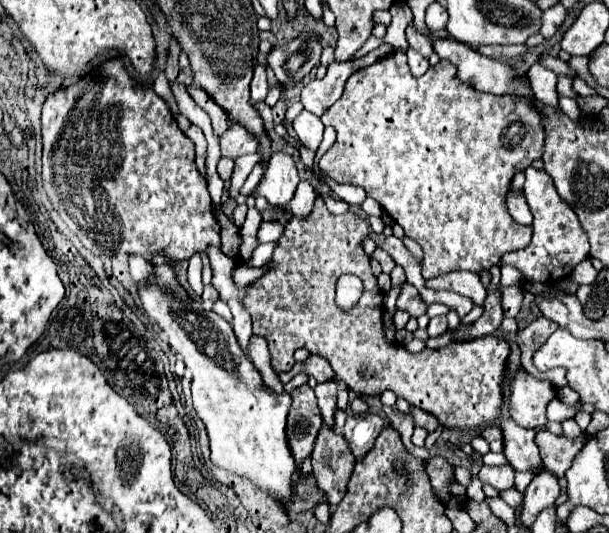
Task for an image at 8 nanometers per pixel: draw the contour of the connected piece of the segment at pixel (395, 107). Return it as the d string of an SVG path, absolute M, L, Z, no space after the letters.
M392 51L390 55L382 57L380 61L376 61L370 67L360 69L358 73L354 73L346 87L342 97L320 117L322 123L332 125L336 129L336 141L334 145L318 159L318 165L322 165L322 169L336 181L336 183L344 183L344 185L356 185L362 187L366 191L368 197L376 199L382 209L404 229L404 233L408 237L412 237L424 251L424 259L422 259L422 277L424 279L432 279L438 275L446 275L452 271L472 271L472 273L482 273L488 271L490 267L498 265L500 267L500 259L502 255L516 251L516 249L524 249L530 243L532 237L532 227L530 225L518 225L512 215L506 209L506 193L508 193L508 185L512 181L512 177L516 175L516 171L524 171L526 167L532 165L532 161L542 157L542 145L544 145L544 129L542 129L542 121L538 111L530 105L530 101L526 99L518 99L518 97L494 97L490 93L482 93L478 89L472 89L472 85L466 85L462 81L458 81L456 75L456 67L450 61L440 61L436 67L430 67L422 77L414 77L408 69L406 63L406 55L402 51Z

